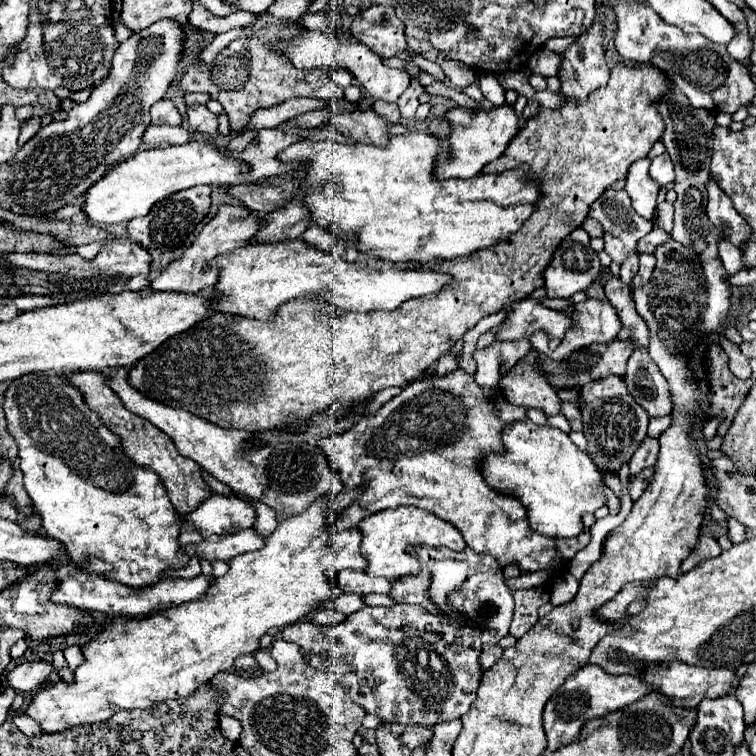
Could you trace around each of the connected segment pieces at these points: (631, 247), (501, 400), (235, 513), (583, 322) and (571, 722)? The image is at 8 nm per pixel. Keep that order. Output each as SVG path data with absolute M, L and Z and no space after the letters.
M608 188L608 190L600 196L600 200L596 200L596 202L592 204L592 208L590 208L588 214L602 224L602 228L604 228L604 244L606 244L604 250L610 254L612 262L616 262L616 264L620 264L620 266L624 264L624 260L626 260L630 254L636 252L636 242L638 242L642 236L646 236L646 234L650 232L650 228L652 228L652 220L646 220L646 218L642 218L640 214L636 214L636 210L632 208L630 198L626 196L624 190L612 190L612 188Z
M454 370L446 376L430 374L426 378L408 382L398 396L388 400L380 408L380 412L368 420L370 440L364 442L364 418L358 418L354 428L350 428L344 434L332 434L322 438L320 448L326 450L332 466L340 472L344 488L350 490L364 482L368 486L364 496L342 512L334 512L331 508L332 503L329 501L326 522L330 522L332 528L350 528L352 524L358 524L362 518L372 516L382 508L418 506L452 522L462 532L468 548L472 548L474 552L492 554L502 566L516 562L520 564L522 572L558 570L560 564L556 562L556 556L558 556L556 540L534 532L526 522L524 506L514 496L504 496L492 490L486 484L480 470L480 462L484 454L506 452L502 444L502 430L518 420L526 420L526 408L510 404L498 388L478 386L474 380L474 374L466 374L464 370Z
M214 494L212 498L208 498L208 502L204 500L186 520L196 530L206 530L210 534L226 534L254 526L256 510L250 502L238 496Z
M588 298L586 302L574 304L574 308L570 306L566 310L568 316L572 316L572 322L576 324L576 328L572 328L572 332L568 332L568 336L564 338L564 342L560 342L560 346L555 350L547 350L547 336L543 332L534 334L531 344L534 350L541 354L556 360L556 362L568 362L576 352L588 348L590 344L610 344L618 332L620 332L620 318L616 316L616 312L612 312L612 306L608 302L598 302L594 298Z
M586 664L584 668L576 670L572 676L566 678L566 682L546 702L544 720L542 720L544 730L546 730L546 738L548 738L546 754L552 754L564 742L570 744L572 740L576 740L584 722L588 722L596 716L604 716L608 712L614 712L616 708L630 704L644 694L646 694L644 686L640 684L640 678L637 675L614 676L614 674L608 674L606 670L602 670L600 666L594 666L594 664Z

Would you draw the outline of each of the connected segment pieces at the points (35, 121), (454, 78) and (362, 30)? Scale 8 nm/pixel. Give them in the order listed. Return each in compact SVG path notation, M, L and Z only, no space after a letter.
M32 118L32 120L24 122L24 124L22 124L20 138L18 138L18 146L24 146L30 138L34 138L38 130L40 130L40 118Z
M430 50L430 52L424 54L424 58L434 62L434 64L438 64L444 70L448 82L452 86L456 86L456 88L466 88L468 84L472 84L476 80L474 78L474 70L470 70L468 66L464 66L460 62L454 62L450 58L446 58L444 52L440 52L440 50Z
M368 6L362 10L354 18L352 34L382 58L398 56L411 49L406 44L404 22L392 6Z

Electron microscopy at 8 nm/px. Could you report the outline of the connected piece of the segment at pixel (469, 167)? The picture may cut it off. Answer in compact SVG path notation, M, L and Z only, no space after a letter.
M502 104L490 110L470 110L456 106L446 112L446 118L452 124L452 134L448 136L448 142L452 144L452 156L444 156L440 160L440 168L436 168L436 176L440 178L474 178L482 172L482 168L500 158L510 144L510 140L518 134L524 120L516 114L514 106Z

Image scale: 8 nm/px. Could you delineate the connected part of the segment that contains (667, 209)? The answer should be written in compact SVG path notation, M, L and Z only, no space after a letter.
M668 202L658 204L658 206L656 206L654 222L656 222L662 230L670 232L670 230L672 230L672 226L674 226L674 206L672 206L672 204L668 204Z

